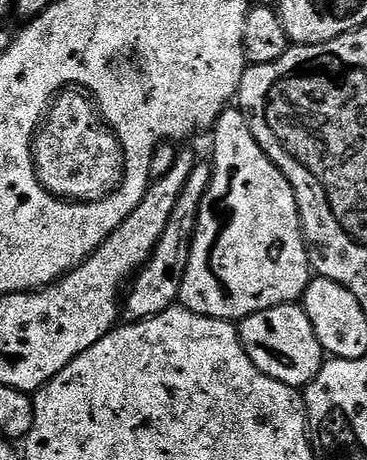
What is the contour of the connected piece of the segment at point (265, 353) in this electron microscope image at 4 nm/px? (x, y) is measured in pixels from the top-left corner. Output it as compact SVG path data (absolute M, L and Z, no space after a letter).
M298 303L261 310L238 321L237 327L241 346L245 354L249 354L253 366L257 366L261 374L269 374L269 378L285 382L285 386L306 389L324 366L325 353L321 342L317 342L317 334L313 334L313 326Z

